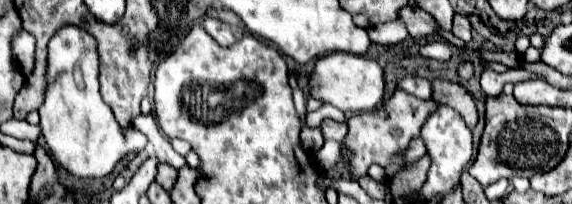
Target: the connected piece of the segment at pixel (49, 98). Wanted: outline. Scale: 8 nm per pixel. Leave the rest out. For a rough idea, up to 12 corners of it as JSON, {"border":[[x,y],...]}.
{"border":[[96,40],[48,44],[40,126],[56,162],[102,178],[146,136],[100,96]]}

